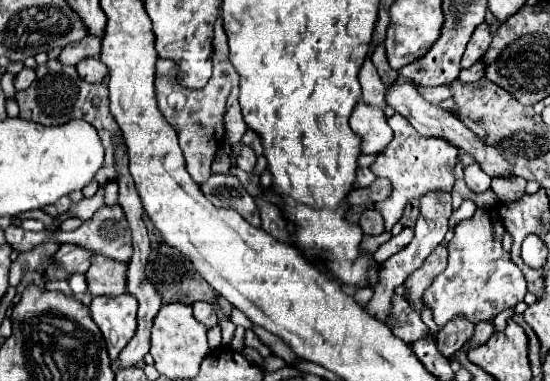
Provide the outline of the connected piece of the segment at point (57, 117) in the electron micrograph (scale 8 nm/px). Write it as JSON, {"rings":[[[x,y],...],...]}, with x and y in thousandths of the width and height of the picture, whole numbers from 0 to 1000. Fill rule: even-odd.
{"rings":[[[87,160],[84,171],[73,171],[65,181],[65,213],[58,218],[58,228],[29,244],[29,265],[36,281],[36,307],[51,318],[65,318],[80,328],[109,328],[109,323],[124,323],[127,312],[156,312],[160,323],[167,323],[178,339],[178,354],[193,386],[193,428],[185,449],[178,449],[175,470],[182,475],[182,486],[189,486],[193,475],[211,475],[207,396],[200,386],[200,360],[207,360],[207,344],[215,344],[218,333],[211,328],[196,286],[196,223],[193,218],[178,218],[178,223],[156,218],[153,207],[142,202],[138,176],[120,176],[109,160]],[[171,255],[182,260],[178,276],[167,270]]]}

